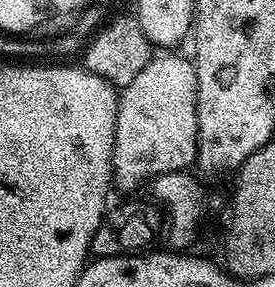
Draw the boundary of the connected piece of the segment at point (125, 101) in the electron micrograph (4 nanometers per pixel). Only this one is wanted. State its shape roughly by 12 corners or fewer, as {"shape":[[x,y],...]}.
{"shape":[[156,53],[119,92],[112,181],[196,162],[196,64]]}

